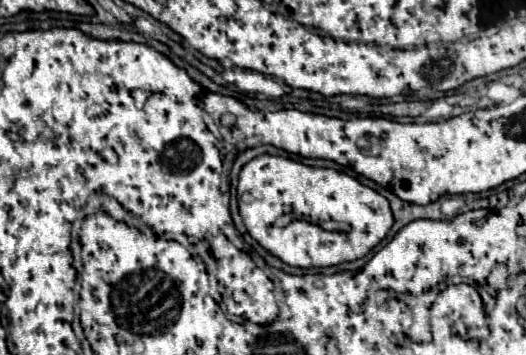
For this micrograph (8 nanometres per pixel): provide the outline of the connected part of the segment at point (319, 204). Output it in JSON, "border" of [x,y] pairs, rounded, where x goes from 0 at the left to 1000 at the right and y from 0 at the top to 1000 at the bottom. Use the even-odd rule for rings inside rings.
{"border":[[[513,434],[475,451],[456,479],[452,580],[475,665],[513,715],[567,755],[635,749],[635,721],[700,715],[749,628],[738,563],[677,501]],[[608,620],[662,625],[665,654],[624,654],[601,631]]]}

